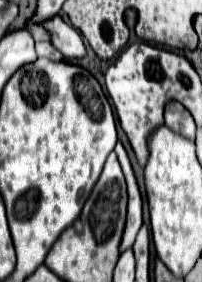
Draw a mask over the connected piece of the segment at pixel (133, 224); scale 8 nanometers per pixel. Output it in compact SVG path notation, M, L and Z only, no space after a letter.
M120 141L116 143L116 153L118 153L120 165L122 165L122 171L126 177L126 185L128 185L128 217L126 217L126 229L124 229L124 237L122 237L122 245L120 245L120 251L126 251L128 247L132 247L136 233L142 227L142 195L138 189L134 169L130 165L130 157Z

